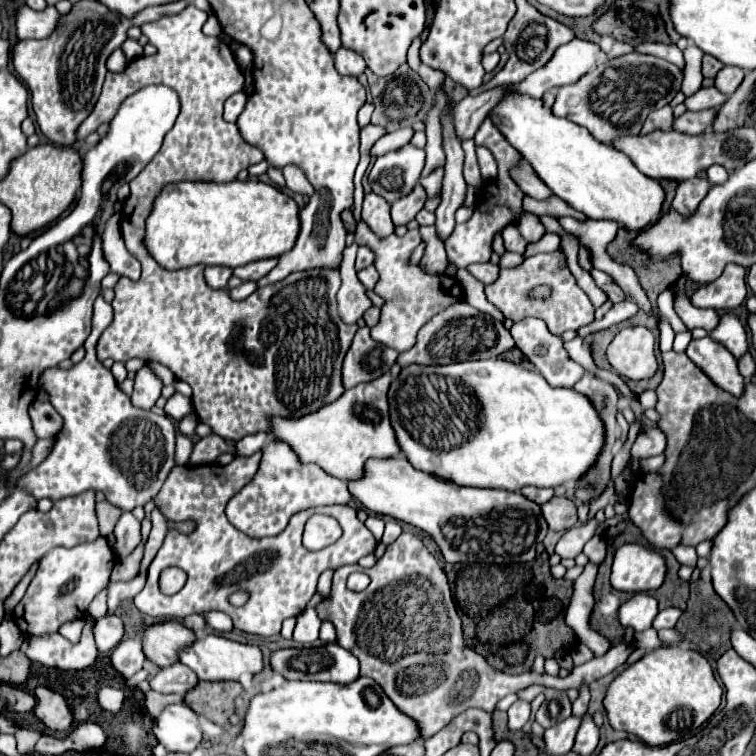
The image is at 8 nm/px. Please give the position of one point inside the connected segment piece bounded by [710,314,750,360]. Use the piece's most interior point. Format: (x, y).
(730, 333)

